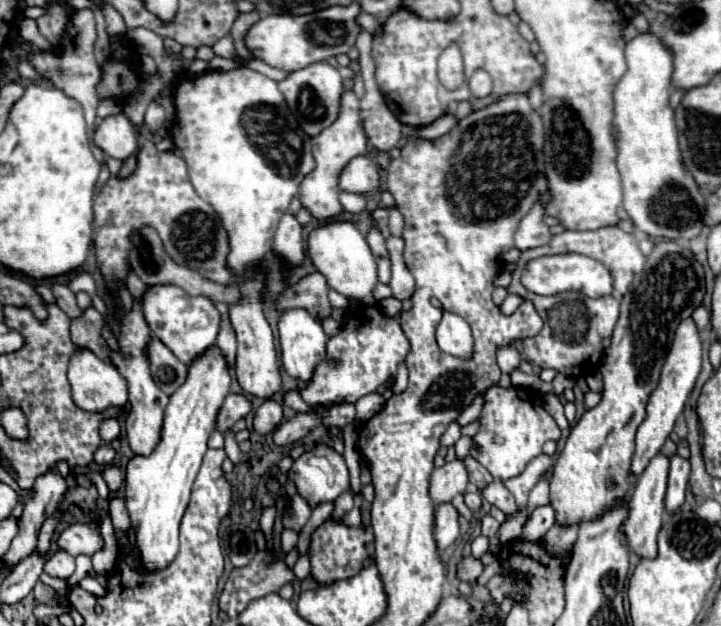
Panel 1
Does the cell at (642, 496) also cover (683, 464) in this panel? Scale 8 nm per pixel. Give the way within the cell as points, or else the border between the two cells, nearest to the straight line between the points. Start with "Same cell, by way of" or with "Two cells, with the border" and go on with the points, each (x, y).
Two cells, with the border (665, 513), (664, 500), (666, 495), (668, 472), (670, 467), (669, 455)

